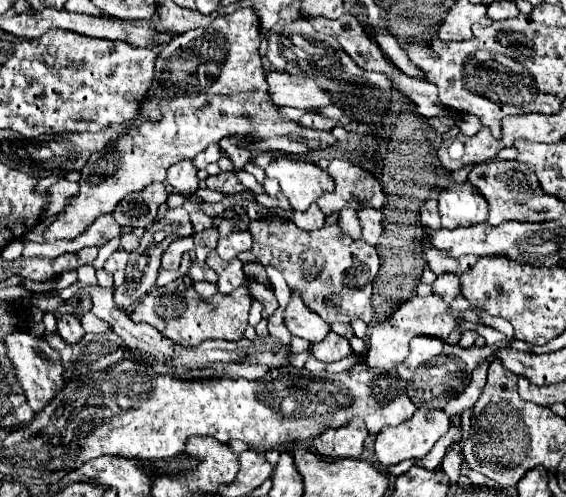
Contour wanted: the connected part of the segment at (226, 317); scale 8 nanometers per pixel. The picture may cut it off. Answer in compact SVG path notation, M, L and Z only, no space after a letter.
M173 281L169 287L157 287L151 293L147 293L147 297L131 313L131 321L149 323L173 343L183 347L195 347L205 339L243 339L249 307L251 295L245 287L239 287L229 295L217 293L213 299L201 299L193 287L185 287L181 281Z

